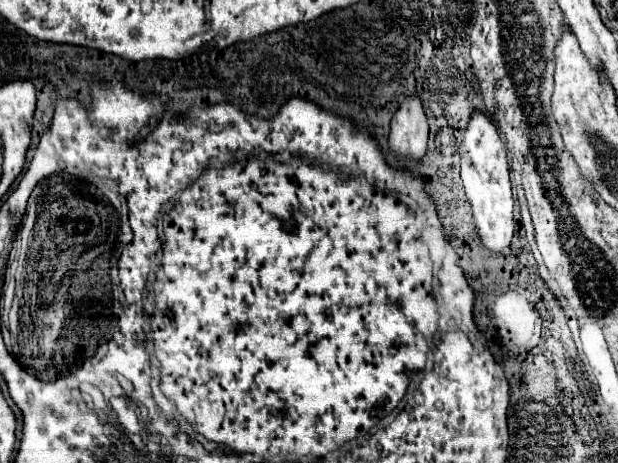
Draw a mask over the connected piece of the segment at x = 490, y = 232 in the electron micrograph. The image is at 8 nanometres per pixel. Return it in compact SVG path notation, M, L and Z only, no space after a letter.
M476 111L464 131L464 141L460 145L460 159L462 159L462 181L464 191L472 207L474 223L478 229L480 243L490 249L492 253L504 253L514 235L514 219L512 219L512 191L510 191L510 177L508 177L508 159L506 147L500 139L496 125Z

